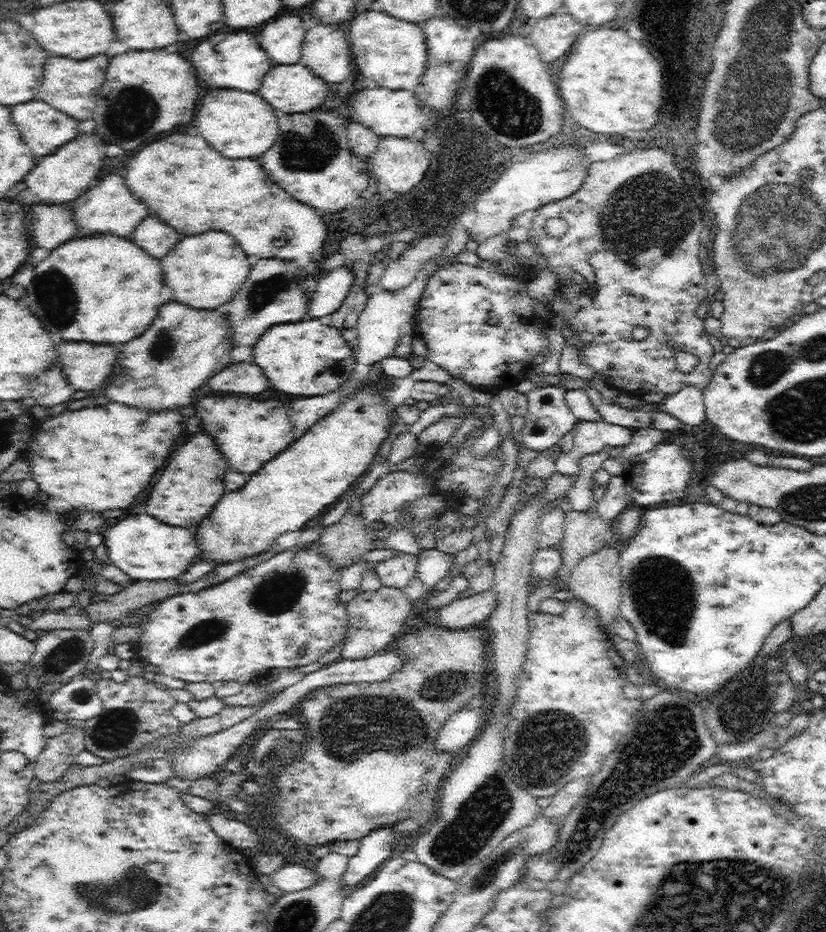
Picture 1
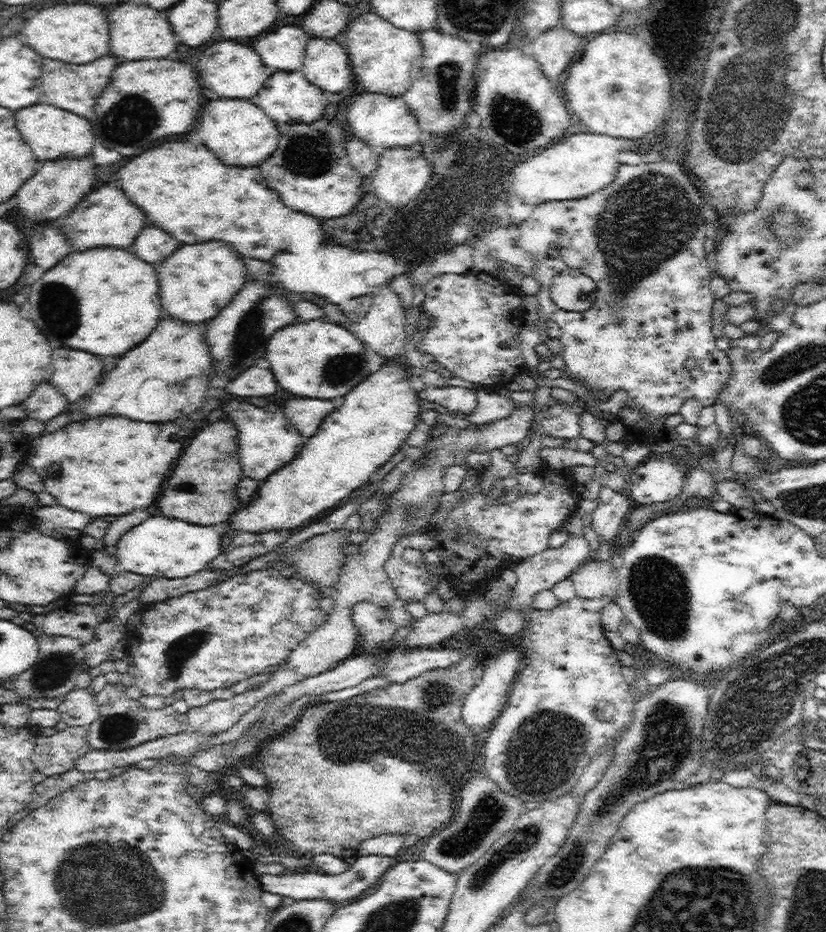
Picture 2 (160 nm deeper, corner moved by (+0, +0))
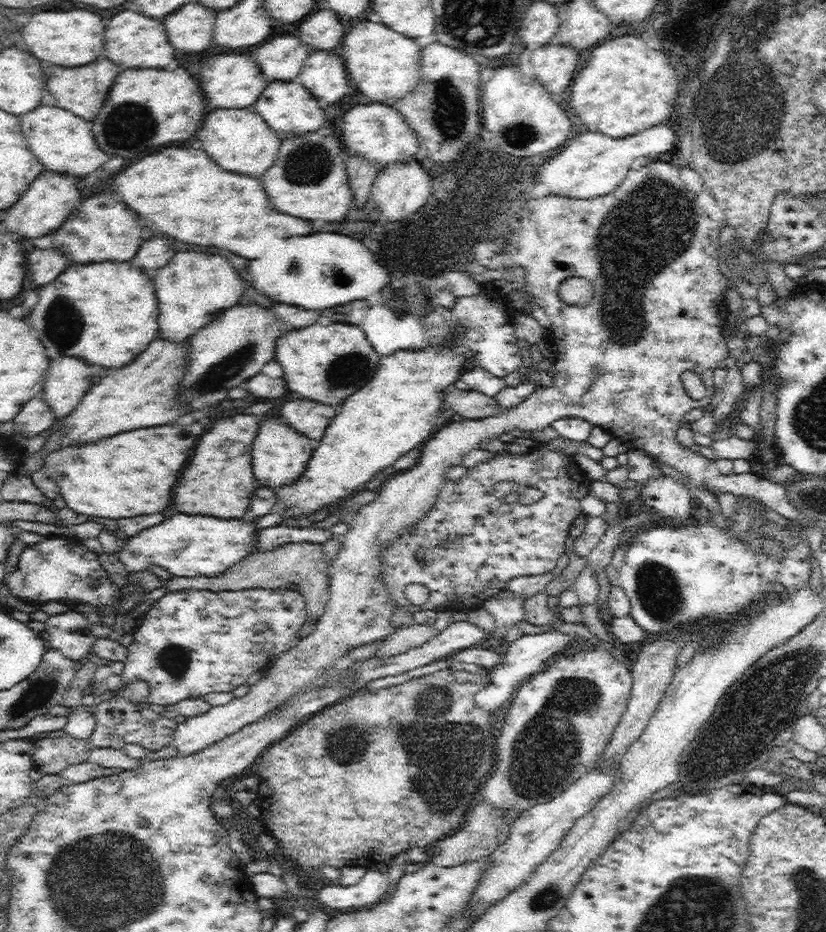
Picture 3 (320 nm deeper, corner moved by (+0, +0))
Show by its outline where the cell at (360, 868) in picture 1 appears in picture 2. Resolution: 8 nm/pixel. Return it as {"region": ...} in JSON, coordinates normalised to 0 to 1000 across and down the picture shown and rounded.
{"region":[[[448,916],[433,918],[426,929],[423,929],[418,936],[412,938],[397,938],[392,936],[341,936],[337,939],[317,939],[314,945],[318,950],[318,955],[338,959],[343,964],[383,964],[392,962],[400,966],[414,966],[412,970],[423,968],[433,962],[437,958],[443,957],[454,950],[460,940],[465,938],[465,933],[470,933],[476,928],[476,924],[471,918],[462,916]]]}

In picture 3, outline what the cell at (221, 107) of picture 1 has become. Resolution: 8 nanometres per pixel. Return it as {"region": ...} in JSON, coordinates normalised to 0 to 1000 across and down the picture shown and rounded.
{"region":[[[257,116],[237,146],[269,180],[278,185],[300,185],[303,189],[317,189],[332,176],[340,155],[340,144],[306,116]]]}

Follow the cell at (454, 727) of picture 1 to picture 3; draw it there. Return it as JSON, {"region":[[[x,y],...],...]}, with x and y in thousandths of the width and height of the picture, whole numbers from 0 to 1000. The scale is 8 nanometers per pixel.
{"region":[[[660,676],[654,679],[637,681],[633,680],[627,687],[615,691],[613,702],[608,703],[605,708],[597,715],[588,718],[587,725],[591,734],[586,738],[581,738],[573,749],[574,758],[581,763],[588,763],[591,766],[608,760],[617,749],[623,745],[626,737],[646,721],[654,719],[654,712],[659,712],[659,708],[669,701],[678,700],[689,691],[690,681],[677,679],[671,676]]]}

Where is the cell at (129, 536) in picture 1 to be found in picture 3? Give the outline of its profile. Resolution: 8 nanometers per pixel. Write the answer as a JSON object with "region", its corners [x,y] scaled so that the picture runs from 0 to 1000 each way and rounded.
{"region":[[[211,552],[201,558],[196,558],[189,564],[174,567],[163,575],[157,575],[146,586],[142,593],[155,615],[179,614],[184,607],[197,608],[209,619],[237,619],[241,617],[264,617],[274,609],[285,605],[286,601],[300,595],[304,578],[310,568],[300,564],[300,560],[293,558],[257,558],[247,554],[223,554],[223,552]]]}

